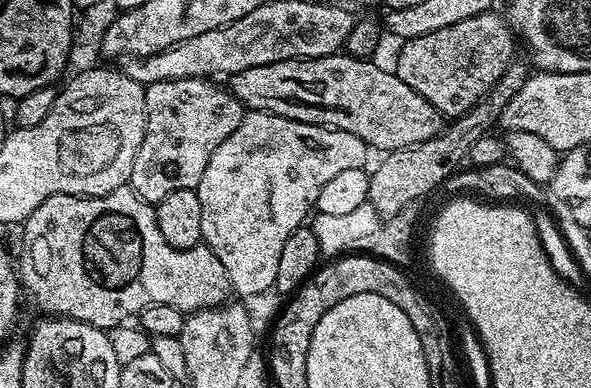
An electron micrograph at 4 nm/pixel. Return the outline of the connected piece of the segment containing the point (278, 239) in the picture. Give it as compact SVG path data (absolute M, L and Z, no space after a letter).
M256 111L246 115L239 127L235 127L235 131L231 131L231 135L227 135L227 139L219 143L219 147L215 147L205 168L207 175L199 179L196 187L201 212L202 242L222 265L230 290L241 297L257 297L260 293L273 289L283 243L287 243L287 235L306 224L307 218L314 212L319 191L323 191L323 187L333 176L342 171L360 169L366 164L366 146L350 137L347 131L338 129L326 129L325 137L328 137L328 141L321 141L321 145L313 145L313 137L309 137L309 133L305 133L305 137L301 137L301 133L297 133L297 137L293 137L293 133L285 133L285 157L281 157L281 153L277 153L273 145L257 153L253 145L257 145L257 133L261 133L261 125L273 125L273 137L277 137L277 118L279 115L274 113Z

